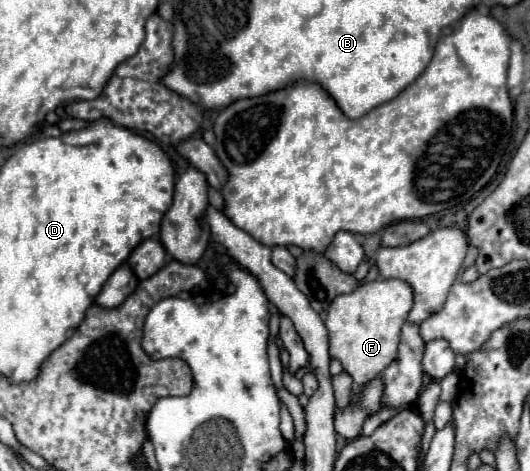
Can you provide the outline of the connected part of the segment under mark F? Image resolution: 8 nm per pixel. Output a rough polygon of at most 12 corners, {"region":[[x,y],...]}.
{"region":[[403,280],[365,282],[329,306],[329,354],[355,384],[397,356],[413,306]]}

